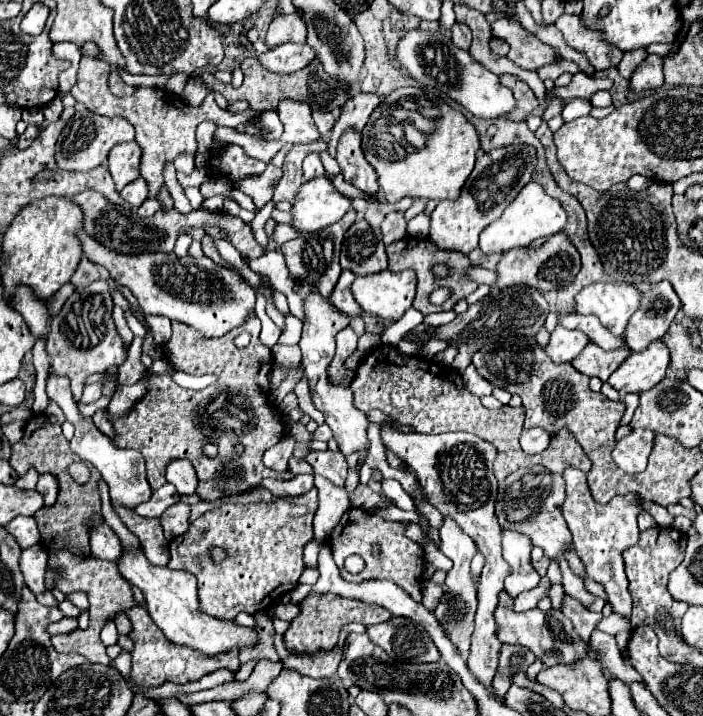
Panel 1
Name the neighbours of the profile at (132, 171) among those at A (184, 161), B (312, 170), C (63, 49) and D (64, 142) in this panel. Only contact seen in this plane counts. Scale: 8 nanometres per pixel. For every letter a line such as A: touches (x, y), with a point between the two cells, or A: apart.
A: apart
B: apart
C: apart
D: touches (113, 146)

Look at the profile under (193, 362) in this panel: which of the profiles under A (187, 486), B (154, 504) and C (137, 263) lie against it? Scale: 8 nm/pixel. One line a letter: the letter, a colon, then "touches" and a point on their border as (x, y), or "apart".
A: touches (192, 466)
B: touches (160, 487)
C: touches (209, 336)

